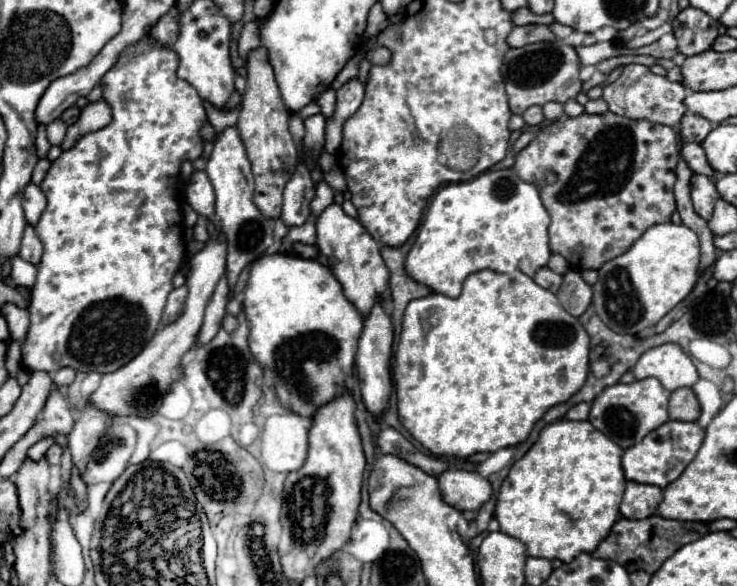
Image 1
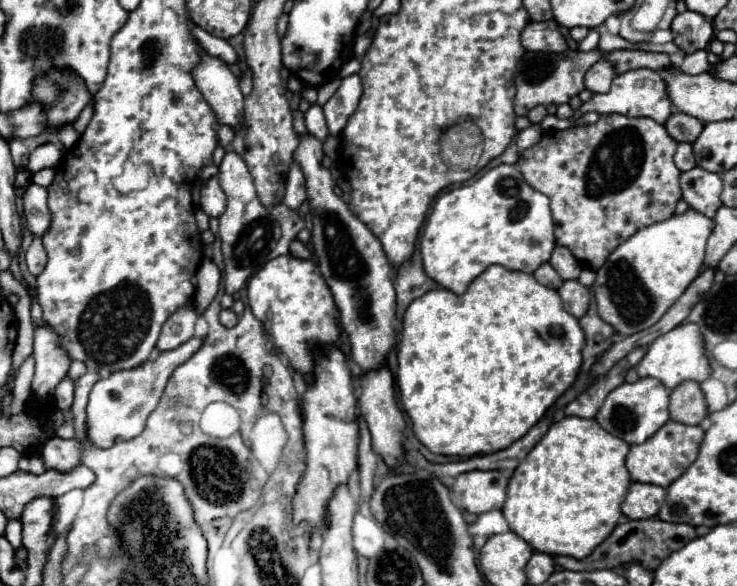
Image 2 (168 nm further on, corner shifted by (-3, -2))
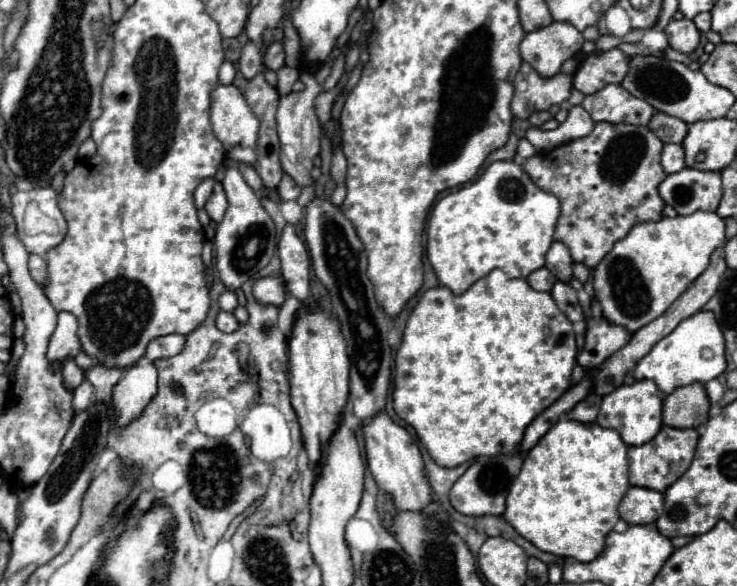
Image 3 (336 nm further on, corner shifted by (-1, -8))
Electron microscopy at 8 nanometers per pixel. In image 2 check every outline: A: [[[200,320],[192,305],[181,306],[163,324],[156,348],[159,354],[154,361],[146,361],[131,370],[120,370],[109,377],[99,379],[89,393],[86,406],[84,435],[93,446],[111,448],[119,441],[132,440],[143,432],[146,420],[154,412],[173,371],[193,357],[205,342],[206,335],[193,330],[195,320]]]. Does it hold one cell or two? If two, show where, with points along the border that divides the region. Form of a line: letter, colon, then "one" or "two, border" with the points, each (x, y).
A: two, border (195, 332), (177, 347), (159, 353)

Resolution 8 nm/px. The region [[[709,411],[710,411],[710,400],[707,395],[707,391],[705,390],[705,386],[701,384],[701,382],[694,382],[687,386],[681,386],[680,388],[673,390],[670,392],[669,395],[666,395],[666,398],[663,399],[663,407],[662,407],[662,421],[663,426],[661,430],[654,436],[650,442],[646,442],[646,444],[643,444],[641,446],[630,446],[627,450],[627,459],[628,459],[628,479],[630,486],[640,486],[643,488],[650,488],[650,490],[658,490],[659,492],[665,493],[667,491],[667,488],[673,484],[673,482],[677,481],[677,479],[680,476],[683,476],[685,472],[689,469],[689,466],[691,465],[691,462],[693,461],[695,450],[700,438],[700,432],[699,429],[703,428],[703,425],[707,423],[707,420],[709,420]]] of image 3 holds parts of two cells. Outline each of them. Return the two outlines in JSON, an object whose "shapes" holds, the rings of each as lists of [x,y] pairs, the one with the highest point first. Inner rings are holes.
{"shapes":[[[[701,382],[673,390],[663,399],[662,421],[672,428],[703,428],[709,420],[710,400]]],[[[663,425],[650,442],[646,442],[641,446],[628,447],[628,479],[630,486],[640,486],[665,493],[667,488],[689,469],[699,438],[699,430],[672,428]]]]}

